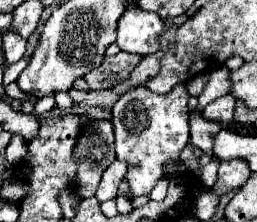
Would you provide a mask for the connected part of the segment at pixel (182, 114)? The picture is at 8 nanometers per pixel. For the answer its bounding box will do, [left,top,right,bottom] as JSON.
[112,83,190,195]

